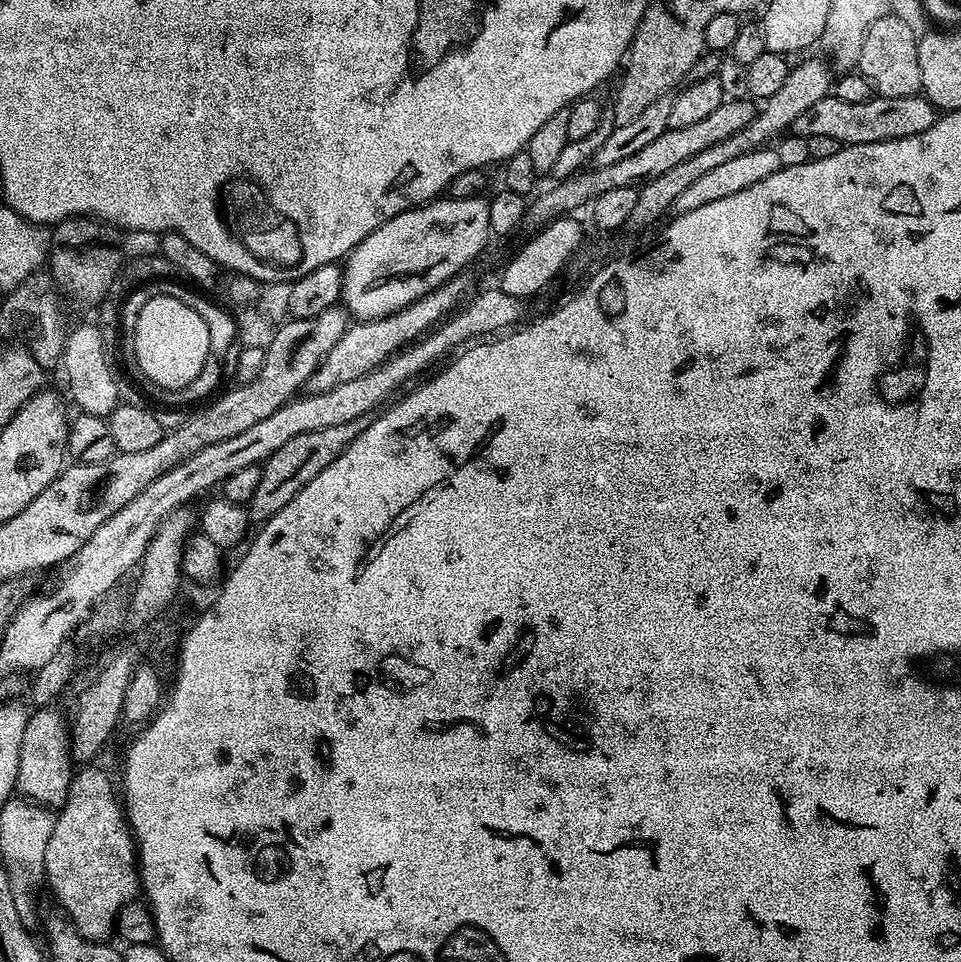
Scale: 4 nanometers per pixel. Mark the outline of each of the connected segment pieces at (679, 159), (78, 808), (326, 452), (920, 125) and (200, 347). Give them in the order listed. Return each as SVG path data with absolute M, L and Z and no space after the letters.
M726 98L718 106L718 110L714 110L714 114L706 114L702 122L694 122L690 126L681 128L669 128L668 131L658 134L658 138L654 138L654 142L650 142L643 150L630 154L630 158L622 158L622 162L614 162L614 166L589 167L566 180L555 183L552 186L554 188L542 193L533 204L531 201L525 207L524 224L532 227L532 230L539 230L552 220L576 214L579 208L587 209L592 201L598 198L598 194L606 194L606 190L614 190L617 186L636 186L641 182L650 182L658 178L658 174L666 174L666 170L694 158L694 154L706 150L706 146L714 146L714 142L722 142L722 138L738 134L738 130L750 126L757 111L757 105L751 99Z
M84 766L73 775L66 802L55 813L54 830L42 865L42 876L48 879L63 915L72 921L80 935L88 940L103 941L112 936L116 917L138 892L138 857L130 829L124 819L114 780L100 768Z
M360 416L354 422L346 422L342 426L326 426L326 430L310 430L310 434L298 434L298 438L290 438L290 442L282 446L282 450L263 461L254 498L250 498L246 505L249 521L266 521L275 512L282 510L282 506L286 506L286 502L290 502L296 497L298 490L302 490L302 486L318 478L318 474L322 474L322 470L326 470L330 462L334 462L352 445L354 438L358 438L358 434L366 430L368 423L368 416Z
M829 94L822 98L822 102L814 102L814 106L810 106L810 110L802 114L802 118L792 123L791 131L797 136L838 138L838 142L843 146L910 138L914 134L922 134L922 130L930 130L930 126L934 126L937 119L938 109L920 94L906 98L873 95L872 99L866 102L842 102L842 98Z
M156 297L146 302L134 327L134 353L146 378L166 390L178 390L198 378L212 355L209 333L201 315L172 297Z

